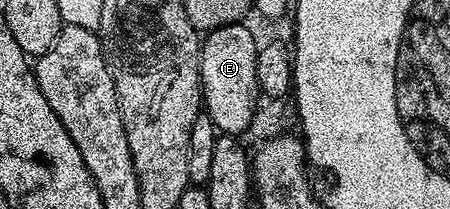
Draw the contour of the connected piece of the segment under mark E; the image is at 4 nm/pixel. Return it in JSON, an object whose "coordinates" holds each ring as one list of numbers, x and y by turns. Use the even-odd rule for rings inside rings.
{"coordinates":[[237,23,213,29,200,46,198,80,202,105,217,130,224,135,244,135,248,128,253,128,256,101,261,96,256,74,258,40,246,26]]}

